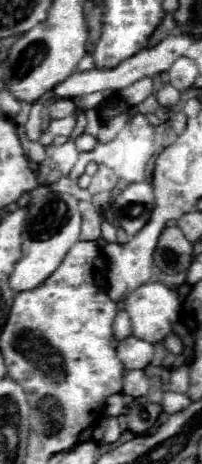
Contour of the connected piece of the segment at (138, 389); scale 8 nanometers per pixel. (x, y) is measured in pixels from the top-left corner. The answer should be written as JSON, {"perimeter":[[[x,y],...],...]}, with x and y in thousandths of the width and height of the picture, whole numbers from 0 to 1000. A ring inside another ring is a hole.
{"perimeter":[[[634,797],[614,810],[614,828],[604,828],[604,849],[653,853],[653,858],[703,858],[723,853],[743,836],[743,823],[713,806],[713,797]]]}

